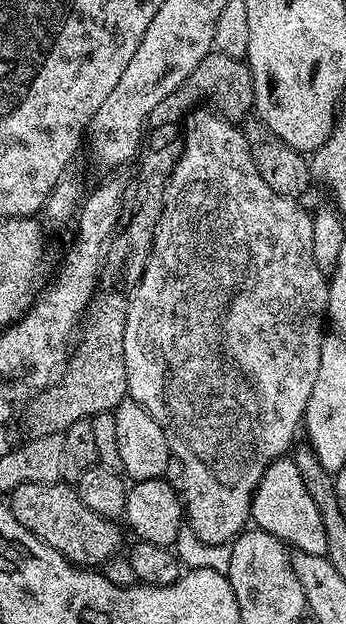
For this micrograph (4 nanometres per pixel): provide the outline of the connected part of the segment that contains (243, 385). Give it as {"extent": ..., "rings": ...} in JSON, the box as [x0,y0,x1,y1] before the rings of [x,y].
{"extent":[123,108,329,545],"rings":[[[194,108],[188,114],[187,125],[190,125],[190,129],[186,133],[184,130],[181,155],[165,185],[165,198],[161,204],[161,214],[157,220],[153,246],[145,270],[127,293],[123,359],[127,367],[128,396],[142,405],[151,419],[159,423],[159,427],[163,427],[170,454],[177,457],[179,463],[183,463],[183,517],[187,528],[203,543],[229,545],[250,520],[253,492],[261,484],[263,471],[276,457],[286,456],[290,452],[294,444],[293,436],[302,428],[307,399],[311,395],[311,387],[315,387],[319,371],[321,339],[329,308],[329,283],[326,274],[315,263],[315,255],[311,255],[313,218],[310,210],[305,210],[300,205],[300,200],[271,191],[271,187],[263,183],[263,175],[255,171],[244,132],[234,122],[226,121],[208,108],[201,108]]]}

